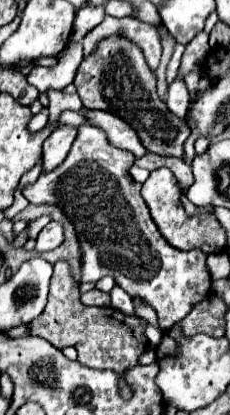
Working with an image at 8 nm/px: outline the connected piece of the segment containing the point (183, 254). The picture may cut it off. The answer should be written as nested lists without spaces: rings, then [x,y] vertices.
[[[80,125],[78,137],[64,159],[62,165],[52,169],[50,173],[42,173],[38,181],[32,187],[26,187],[22,193],[24,197],[34,205],[56,205],[64,211],[66,217],[70,217],[76,237],[82,251],[82,265],[80,265],[80,283],[92,281],[96,283],[102,279],[102,275],[114,277],[114,281],[130,295],[130,297],[142,297],[148,305],[152,305],[158,313],[158,323],[162,329],[170,329],[174,323],[178,323],[184,315],[190,313],[190,309],[206,299],[210,295],[210,273],[206,269],[206,253],[200,249],[192,251],[180,251],[172,247],[162,233],[158,231],[156,223],[150,217],[148,205],[144,203],[140,189],[142,183],[136,183],[130,175],[130,167],[134,165],[134,155],[130,151],[116,149],[108,143],[106,133],[92,125]]]

